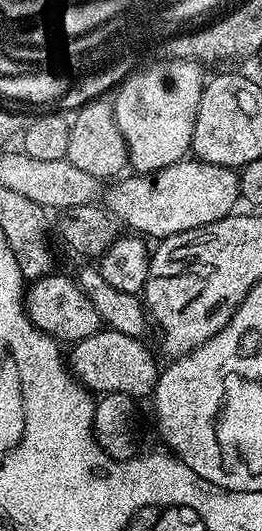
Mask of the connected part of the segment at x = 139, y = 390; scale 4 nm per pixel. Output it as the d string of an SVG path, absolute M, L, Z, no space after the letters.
M112 329L96 331L91 337L72 344L70 351L73 352L67 355L69 369L91 393L98 396L123 393L141 401L144 395L145 398L152 396L159 374L157 359L145 342L144 338L127 337L127 333Z

